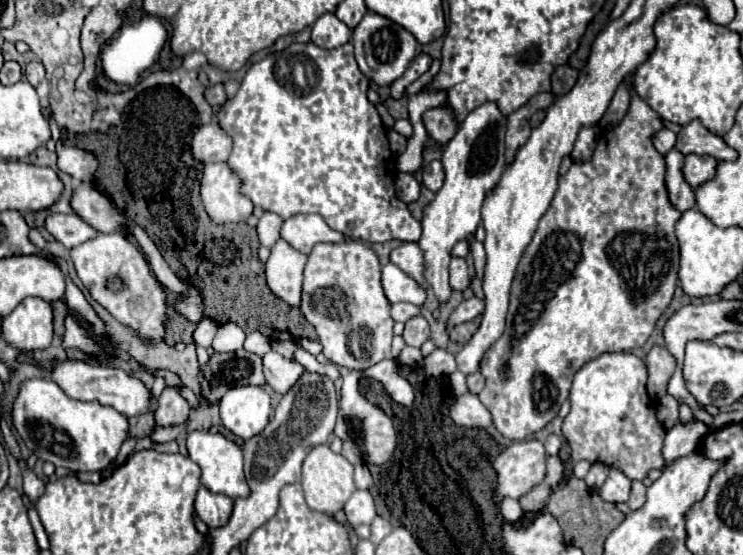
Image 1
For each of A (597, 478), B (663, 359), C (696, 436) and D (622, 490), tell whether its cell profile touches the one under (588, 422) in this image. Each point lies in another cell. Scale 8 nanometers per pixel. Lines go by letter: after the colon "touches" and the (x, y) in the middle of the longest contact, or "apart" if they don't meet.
A: touches (602, 463)
B: touches (646, 381)
C: touches (662, 447)
D: touches (623, 472)

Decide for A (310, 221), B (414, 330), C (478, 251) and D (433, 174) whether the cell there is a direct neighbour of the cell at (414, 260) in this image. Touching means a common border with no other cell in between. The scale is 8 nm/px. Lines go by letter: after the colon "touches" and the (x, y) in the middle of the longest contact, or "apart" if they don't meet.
A: apart
B: apart
C: apart
D: apart

